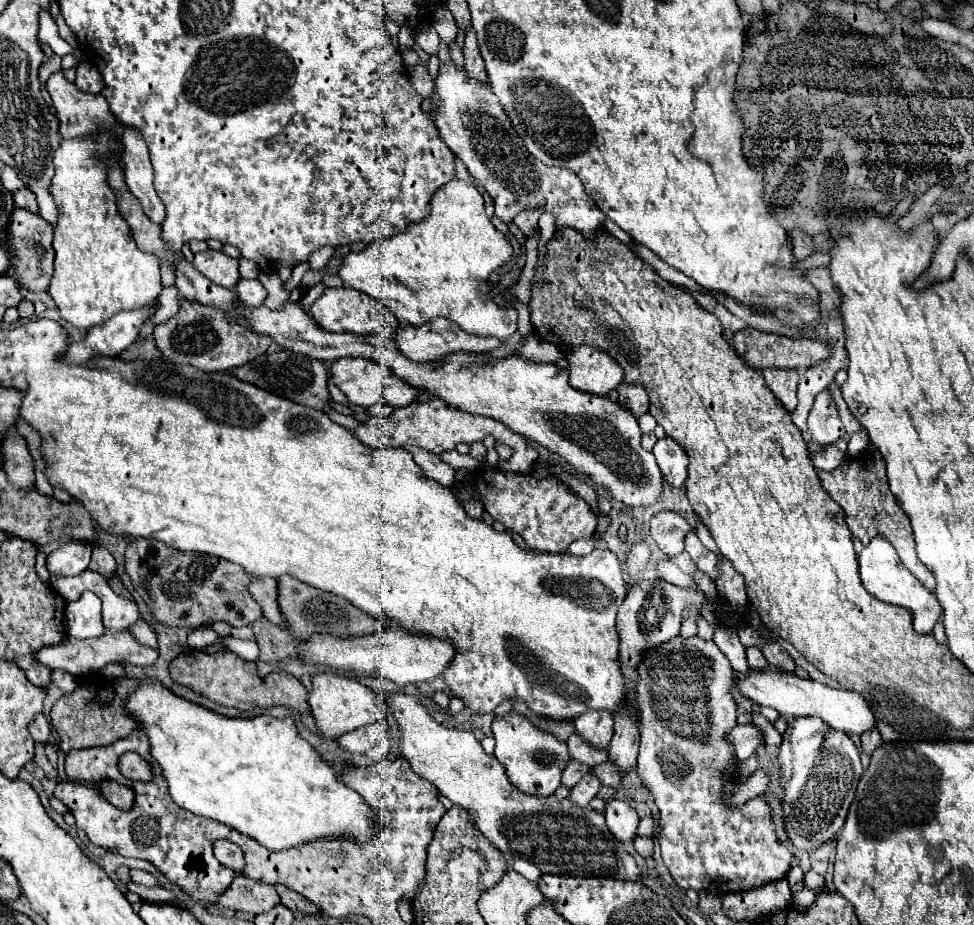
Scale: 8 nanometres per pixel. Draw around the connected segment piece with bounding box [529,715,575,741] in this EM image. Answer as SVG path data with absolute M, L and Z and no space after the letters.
M531 717L529 719L537 729L541 729L543 733L549 733L549 735L553 735L557 741L565 741L565 737L569 737L569 733L573 733L575 731L575 727L573 727L573 723L569 721L569 723L555 723L555 721L549 721L549 719L543 719L543 717Z

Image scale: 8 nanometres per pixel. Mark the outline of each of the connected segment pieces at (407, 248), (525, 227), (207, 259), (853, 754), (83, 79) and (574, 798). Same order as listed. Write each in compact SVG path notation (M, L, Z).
M453 179L445 183L431 199L431 215L427 219L409 225L399 235L373 241L367 249L359 253L351 251L343 257L343 265L337 275L343 279L345 287L367 293L379 303L383 303L399 319L399 323L425 325L431 319L445 317L457 323L469 335L497 337L499 341L505 341L517 331L517 311L497 307L491 295L497 283L493 283L491 277L495 277L495 273L499 273L511 261L511 257L513 247L487 217L483 207L483 195L473 183Z
M535 207L535 209L527 209L527 211L521 211L517 217L515 217L515 225L525 233L525 235L533 235L535 229L537 229L537 219L539 215L543 213L541 207Z
M207 249L203 253L197 253L193 259L193 265L213 283L233 289L239 281L239 271L237 271L237 279L235 279L235 265L239 267L239 263L235 263L237 259L231 259L219 251Z
M795 717L789 719L789 729L783 735L779 763L785 787L787 835L795 847L811 853L839 835L845 825L849 805L863 775L859 751L845 733L831 729L819 717Z
M79 63L77 65L77 79L75 85L79 87L79 91L83 93L101 93L103 89L103 79L101 73L95 69L93 63Z
M587 773L587 777L583 777L583 779L579 781L579 785L575 785L575 787L571 789L571 793L569 793L569 801L571 801L573 805L587 807L587 805L589 805L589 801L597 795L597 791L599 791L599 789L601 789L599 779Z

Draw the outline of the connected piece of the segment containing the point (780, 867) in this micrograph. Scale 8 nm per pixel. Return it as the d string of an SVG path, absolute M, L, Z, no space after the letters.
M673 637L671 641L659 645L657 649L651 647L647 649L647 653L643 655L639 667L637 667L637 679L635 679L635 705L637 705L637 711L639 711L639 717L637 717L637 723L639 723L639 737L641 737L641 747L639 747L639 763L637 763L637 775L641 779L641 783L649 789L655 805L659 807L659 843L661 843L661 857L663 857L663 863L667 865L667 869L671 871L671 877L673 881L677 883L679 889L683 891L705 891L705 893L711 893L711 895L717 895L717 897L723 897L727 893L737 893L737 891L749 891L749 889L755 889L755 887L761 887L765 883L773 883L773 881L779 881L783 879L789 869L791 869L791 863L793 863L793 853L777 839L775 835L775 823L773 823L773 809L771 805L767 803L765 797L753 797L749 799L747 803L739 805L739 807L731 807L731 805L725 805L723 801L723 789L725 789L725 783L741 783L741 773L739 773L739 759L735 757L735 747L733 743L727 739L727 733L731 729L737 727L737 701L733 697L733 691L735 691L735 671L733 667L729 665L727 657L719 651L719 647L713 643L713 641L703 641L699 637Z

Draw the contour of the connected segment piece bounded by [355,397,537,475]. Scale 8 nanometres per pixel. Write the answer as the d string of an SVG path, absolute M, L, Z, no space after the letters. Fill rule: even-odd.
M429 397L429 401L413 403L403 409L395 409L389 417L373 417L367 423L361 423L355 429L355 437L369 445L369 447L411 447L419 445L431 453L441 453L447 449L455 449L457 443L473 443L481 441L485 435L493 435L495 439L511 445L514 449L513 456L508 461L500 461L499 468L505 472L514 472L527 475L531 469L531 463L537 459L537 451L527 445L523 437L517 433L511 433L503 423L483 417L483 415L471 415L461 409L451 409L441 397ZM383 423L383 425L381 425Z

